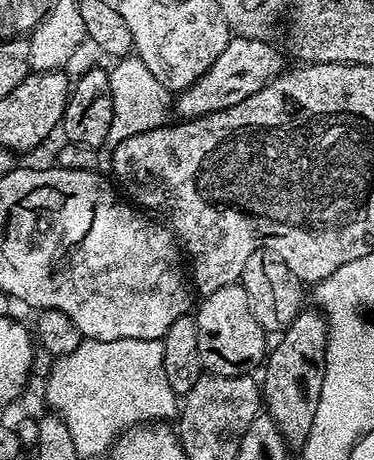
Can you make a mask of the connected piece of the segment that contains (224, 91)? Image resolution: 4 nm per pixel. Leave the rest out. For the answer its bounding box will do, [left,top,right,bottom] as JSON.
[174,35,284,120]

